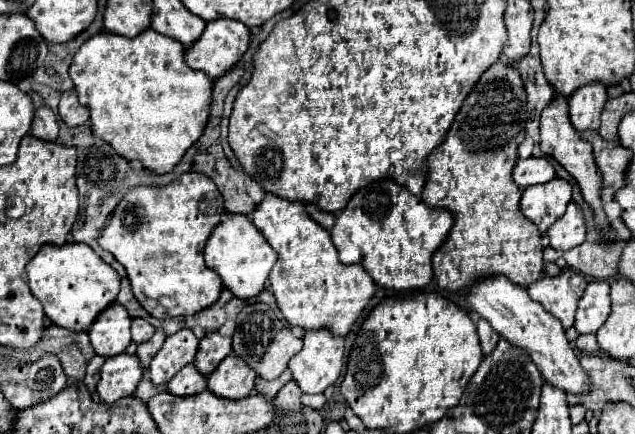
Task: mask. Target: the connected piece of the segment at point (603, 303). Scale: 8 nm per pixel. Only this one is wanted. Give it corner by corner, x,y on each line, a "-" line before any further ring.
594,280
586,286
578,304
574,328
580,334
594,334
606,322
610,312
610,284
606,280

